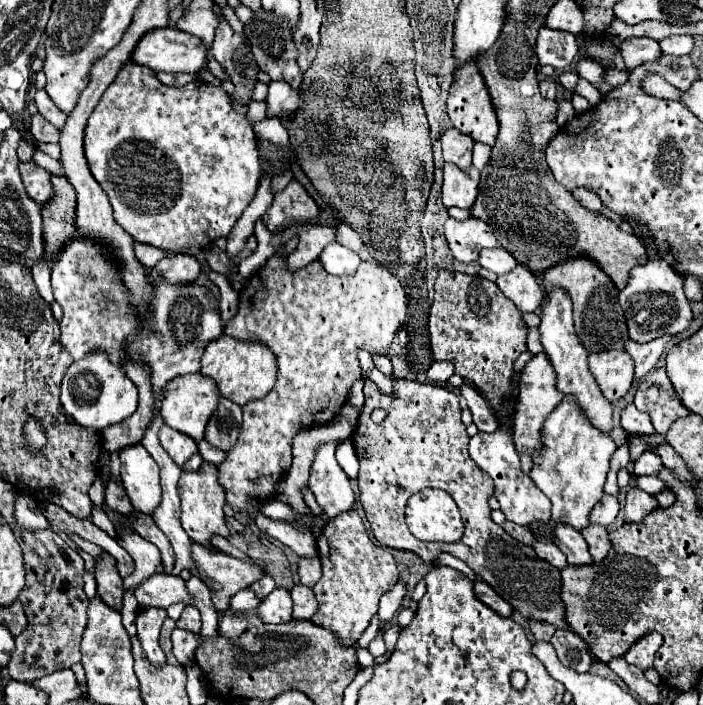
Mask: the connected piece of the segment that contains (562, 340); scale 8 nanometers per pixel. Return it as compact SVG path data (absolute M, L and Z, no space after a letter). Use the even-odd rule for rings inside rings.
M553 290L549 294L549 302L543 308L543 318L539 324L541 330L541 342L545 348L547 358L551 360L555 374L557 374L557 390L565 396L573 396L577 406L583 410L585 418L595 426L599 432L609 434L613 430L611 420L611 404L603 400L603 394L599 392L599 386L595 386L595 380L587 368L587 350L579 344L579 338L575 336L573 328L573 316L571 316L571 298L563 290Z

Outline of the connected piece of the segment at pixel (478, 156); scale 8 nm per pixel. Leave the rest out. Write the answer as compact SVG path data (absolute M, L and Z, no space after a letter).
M477 142L477 144L473 146L473 166L475 166L477 170L481 170L481 168L487 164L489 156L491 156L491 148L489 148L489 146L485 146L485 144L481 144L481 142Z

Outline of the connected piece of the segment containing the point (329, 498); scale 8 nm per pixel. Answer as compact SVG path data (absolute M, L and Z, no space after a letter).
M337 442L319 444L309 474L309 488L323 514L327 514L327 522L353 506L351 482L335 460L335 448Z

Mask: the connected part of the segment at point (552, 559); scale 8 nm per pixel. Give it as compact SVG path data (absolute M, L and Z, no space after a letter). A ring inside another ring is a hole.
M537 542L537 544L533 546L533 550L537 552L537 556L539 556L541 560L549 562L551 566L555 566L555 568L559 568L559 570L563 570L563 568L567 566L567 558L565 558L563 552L561 552L555 544L551 544L551 542Z

